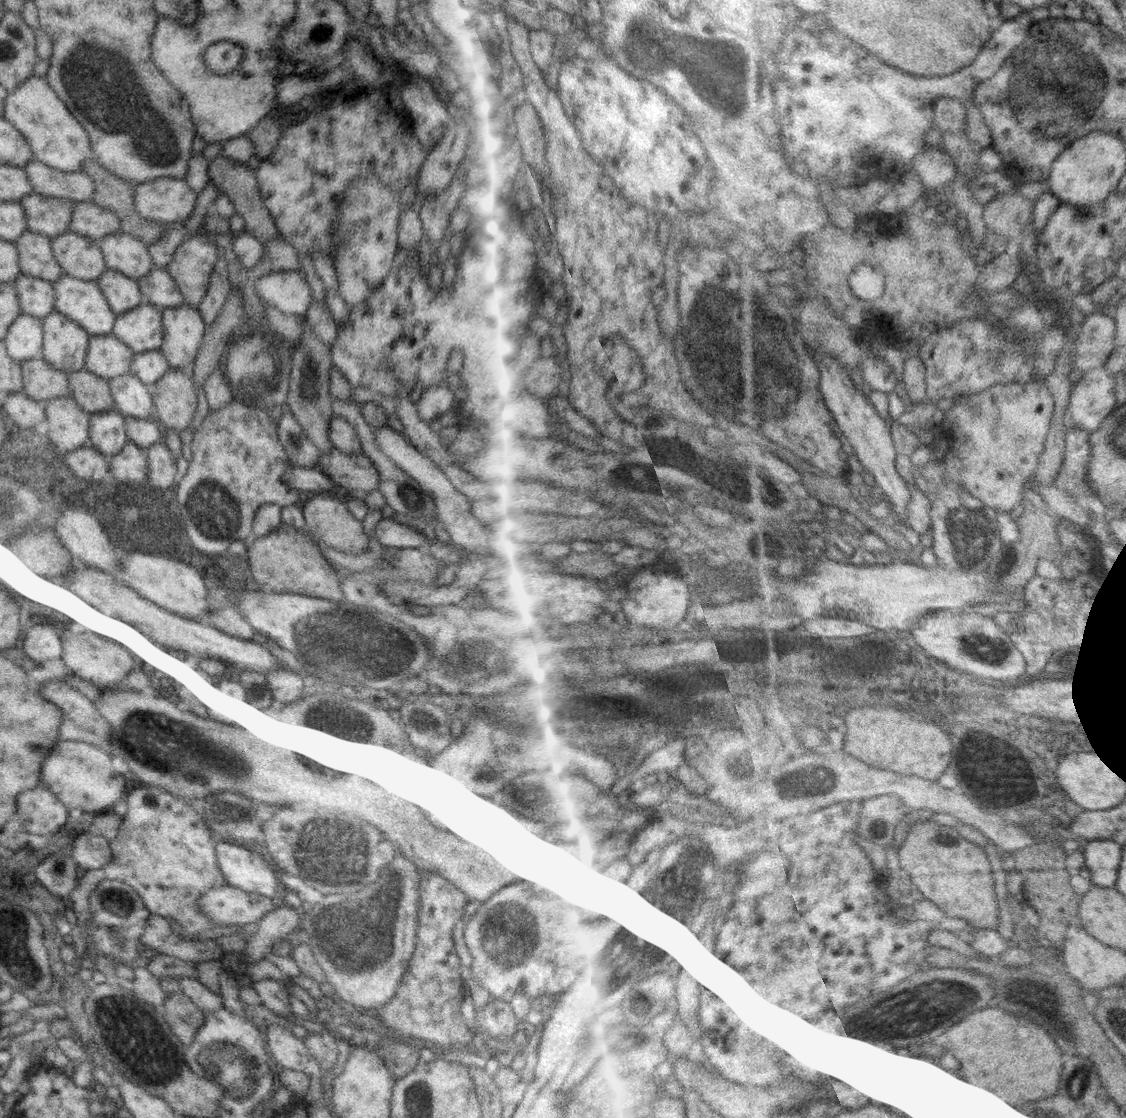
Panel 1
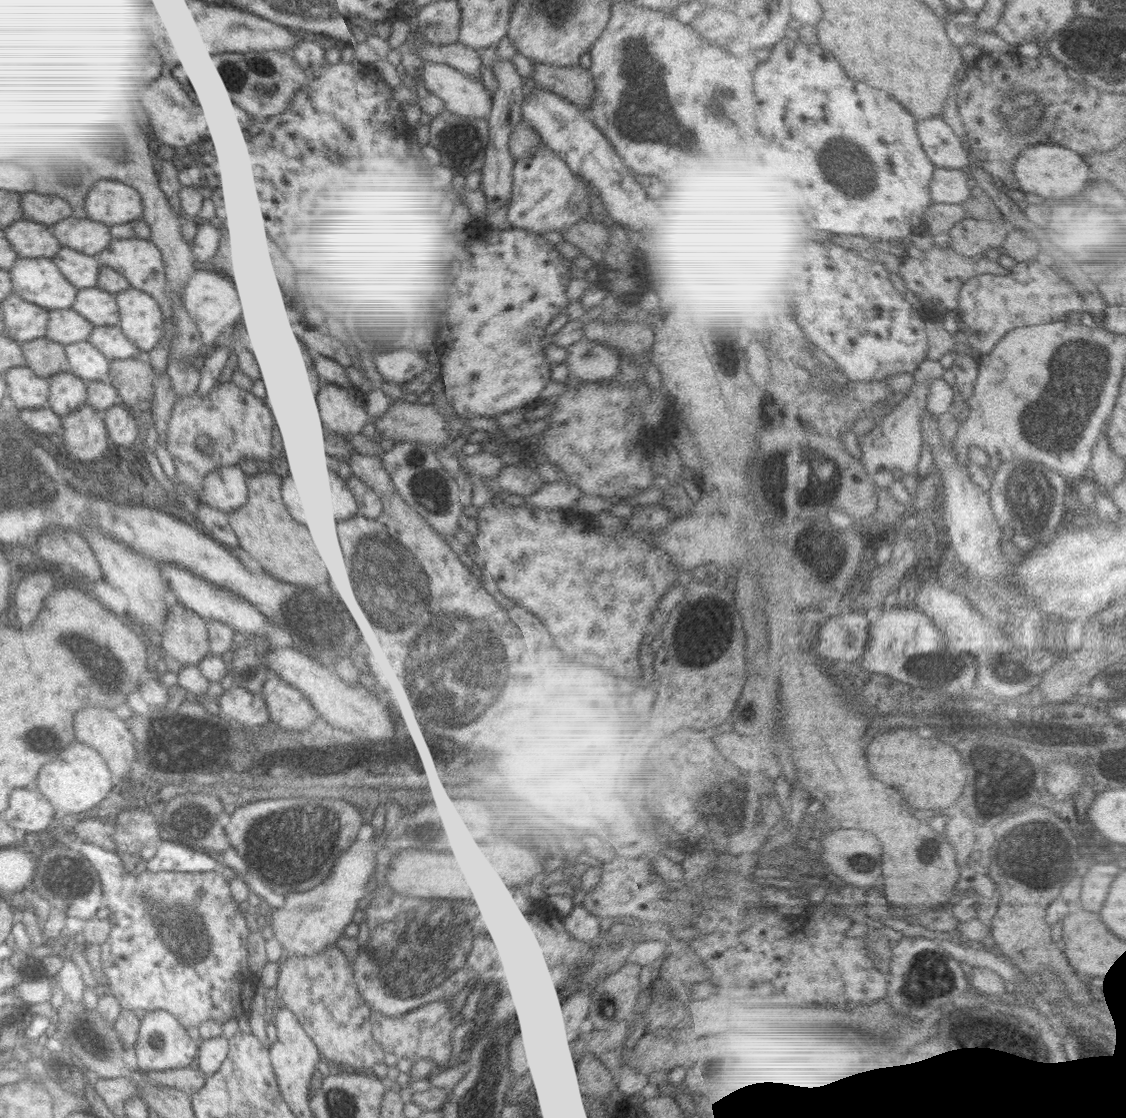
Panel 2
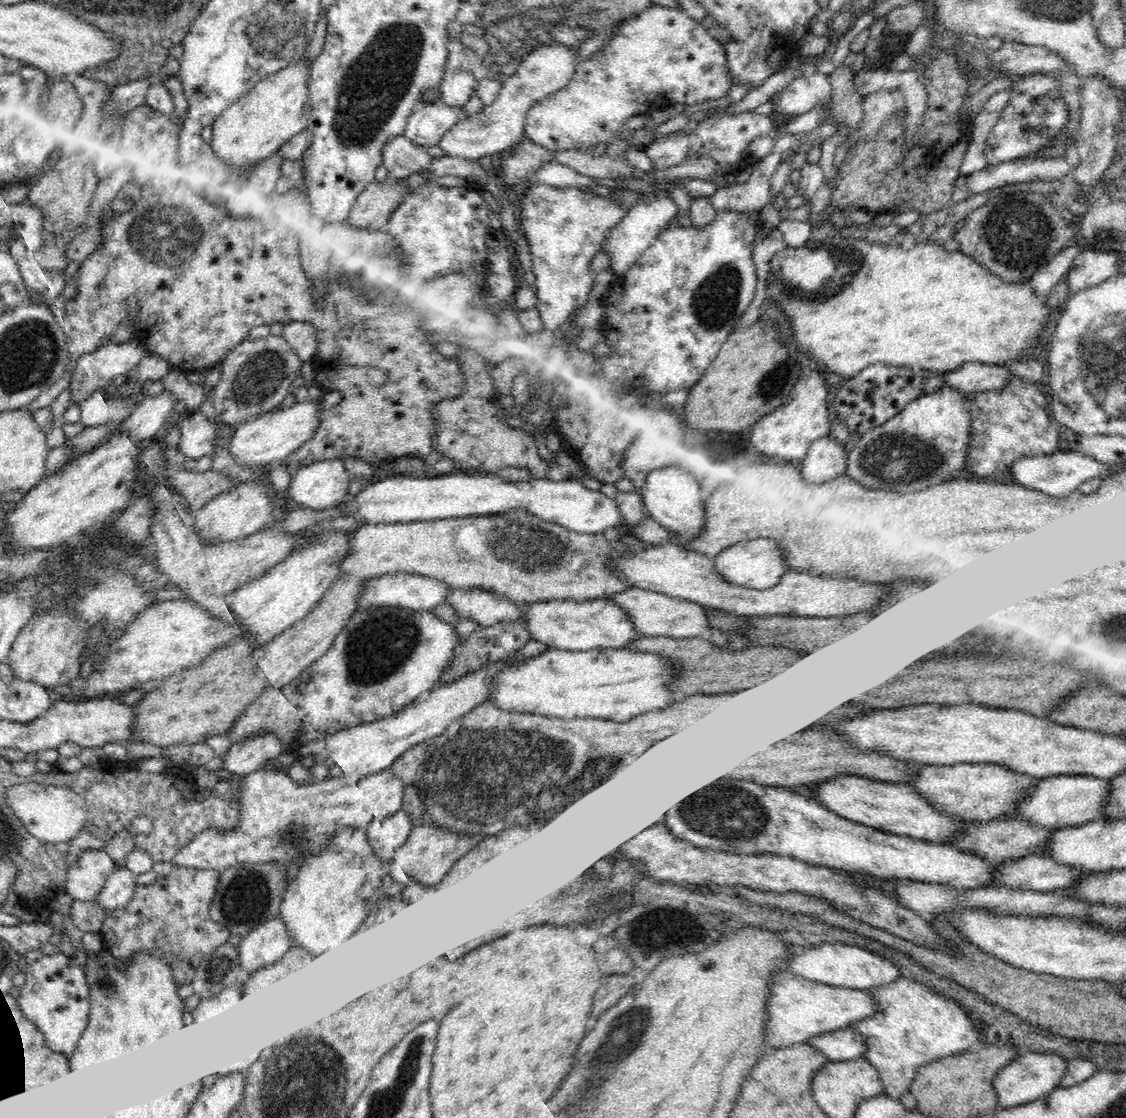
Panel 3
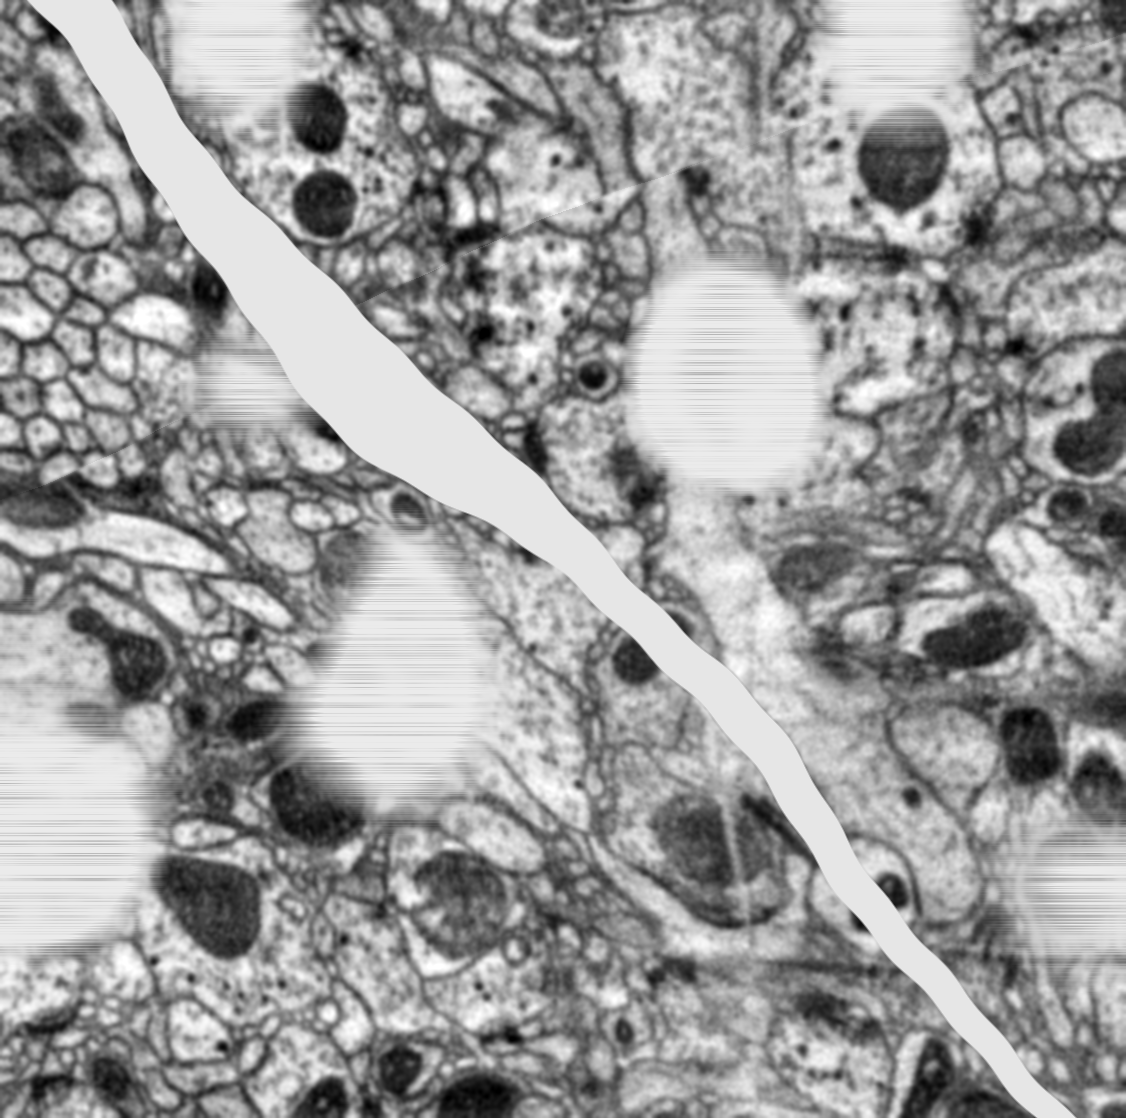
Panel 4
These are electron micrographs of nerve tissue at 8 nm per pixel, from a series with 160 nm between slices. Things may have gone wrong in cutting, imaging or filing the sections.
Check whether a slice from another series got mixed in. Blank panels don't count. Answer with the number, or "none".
3

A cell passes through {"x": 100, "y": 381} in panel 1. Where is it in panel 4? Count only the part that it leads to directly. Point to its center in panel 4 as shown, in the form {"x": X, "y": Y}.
{"x": 19, "y": 396}

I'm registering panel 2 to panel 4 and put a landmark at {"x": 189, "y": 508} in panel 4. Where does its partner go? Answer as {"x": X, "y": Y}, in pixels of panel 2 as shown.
{"x": 177, "y": 492}

